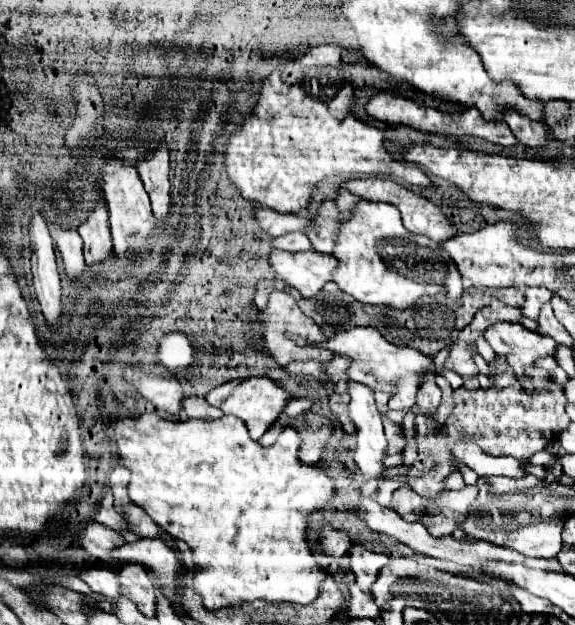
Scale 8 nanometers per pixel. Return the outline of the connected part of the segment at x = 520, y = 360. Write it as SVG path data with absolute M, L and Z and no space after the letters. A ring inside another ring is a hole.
M498 323L498 325L490 327L484 333L484 337L492 345L492 349L496 351L498 357L506 357L506 361L510 363L510 367L514 369L514 373L518 375L518 379L526 385L526 391L528 393L534 393L534 385L532 385L530 377L526 375L526 369L536 367L536 361L542 359L542 357L554 357L558 343L554 339L546 337L546 335L540 335L536 331L530 331L530 329L522 327L520 323Z

